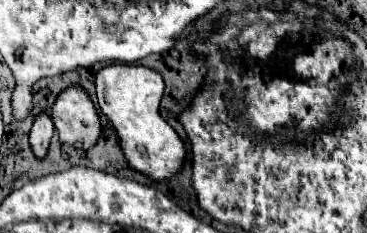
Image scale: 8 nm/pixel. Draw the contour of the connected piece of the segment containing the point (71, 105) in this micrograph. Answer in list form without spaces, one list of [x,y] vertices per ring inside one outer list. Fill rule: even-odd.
[[[82,85],[66,87],[52,107],[52,121],[60,141],[88,149],[100,133],[100,117],[94,101]]]

